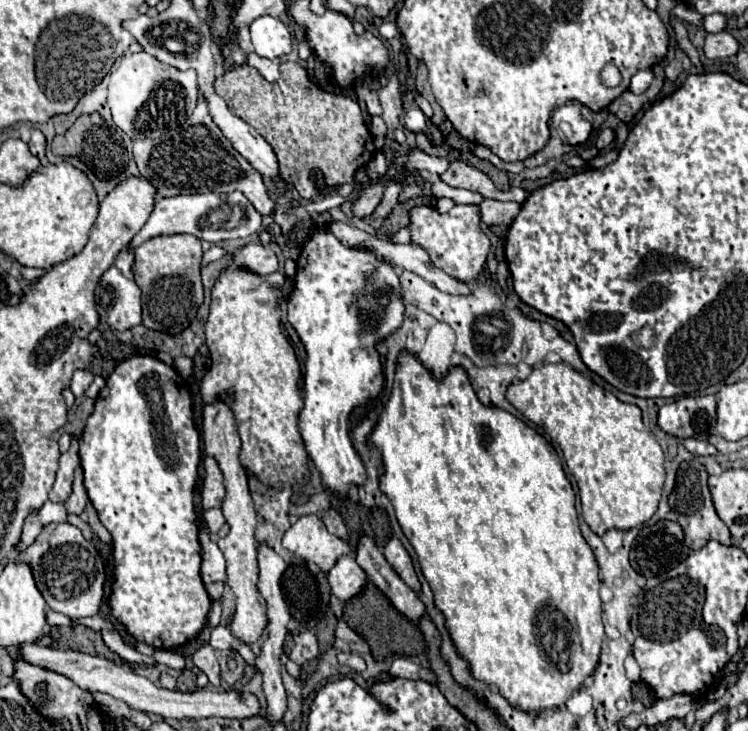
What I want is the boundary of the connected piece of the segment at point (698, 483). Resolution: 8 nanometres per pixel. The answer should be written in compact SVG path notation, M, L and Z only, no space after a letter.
M692 458L690 462L684 462L678 468L676 486L674 486L672 494L668 496L668 506L678 512L678 524L684 530L686 544L694 550L702 548L708 540L718 540L720 544L732 544L732 538L730 538L730 532L726 528L726 524L718 518L718 514L714 510L712 496L710 496L706 480L708 480L708 472L706 472L704 464L700 464L698 458Z

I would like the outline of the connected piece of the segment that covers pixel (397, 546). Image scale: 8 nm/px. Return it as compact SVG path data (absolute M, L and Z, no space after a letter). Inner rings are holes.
M396 536L390 538L388 544L384 546L384 556L386 556L386 560L392 564L392 568L398 572L398 576L400 576L414 592L420 592L420 582L418 582L418 576L416 576L412 558L410 558L410 554L406 552L406 548L402 546L402 542L400 542Z

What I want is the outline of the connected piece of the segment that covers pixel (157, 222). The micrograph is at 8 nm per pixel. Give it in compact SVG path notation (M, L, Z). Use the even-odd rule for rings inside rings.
M242 192L232 194L188 194L188 196L172 196L172 198L160 198L148 218L148 222L142 226L142 230L132 238L130 248L138 248L142 242L162 236L162 234L192 234L200 240L208 242L220 242L228 238L242 238L250 236L260 230L262 216L252 208L248 198Z

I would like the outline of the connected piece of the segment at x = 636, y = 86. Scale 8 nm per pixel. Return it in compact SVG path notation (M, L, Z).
M650 68L636 72L636 74L632 76L632 82L630 82L630 92L634 92L634 94L644 94L644 92L648 90L648 86L652 84L652 80L654 80L654 74L652 74Z

